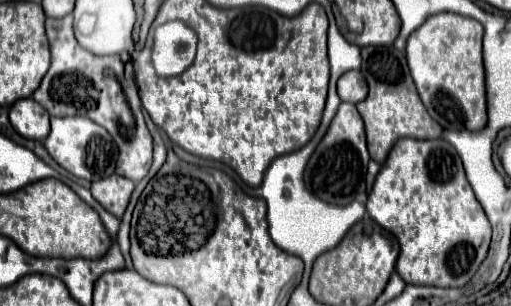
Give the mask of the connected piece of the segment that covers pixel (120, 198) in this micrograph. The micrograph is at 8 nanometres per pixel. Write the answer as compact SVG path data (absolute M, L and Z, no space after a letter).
M111 175L111 177L91 183L91 193L93 193L95 201L99 201L113 217L121 219L121 215L125 213L125 207L129 203L129 197L133 193L133 187L135 187L133 181L129 181L121 175Z

